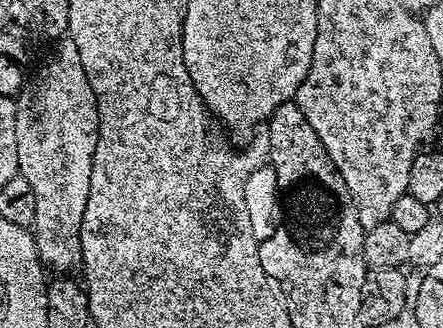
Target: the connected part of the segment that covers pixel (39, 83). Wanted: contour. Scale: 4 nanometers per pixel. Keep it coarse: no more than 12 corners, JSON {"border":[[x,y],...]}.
{"border":[[64,35],[17,98],[39,260],[67,275],[99,112]]}

